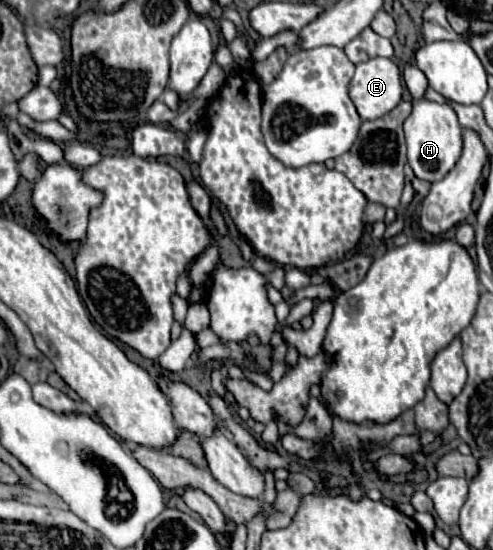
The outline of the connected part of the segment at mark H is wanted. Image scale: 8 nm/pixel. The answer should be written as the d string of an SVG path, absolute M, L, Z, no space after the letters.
M430 100L414 102L412 114L404 122L408 164L420 180L436 182L442 180L456 164L462 152L462 128L458 124L456 112L448 104L436 104Z

